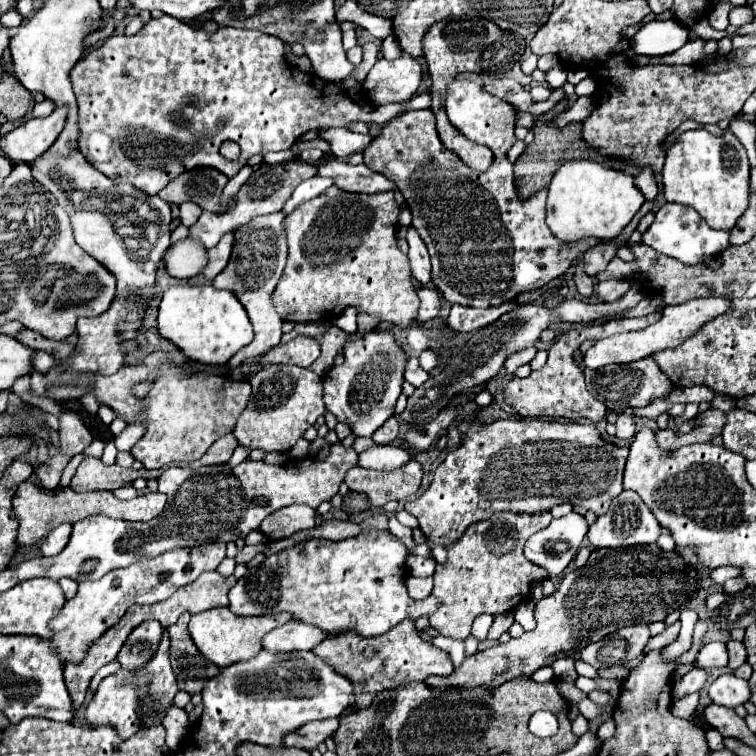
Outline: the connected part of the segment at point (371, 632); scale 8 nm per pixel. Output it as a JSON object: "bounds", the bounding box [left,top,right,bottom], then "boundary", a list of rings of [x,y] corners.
{"bounds":[230,531,442,637],"boundary":[[[364,531],[354,539],[328,541],[328,539],[306,539],[296,547],[286,551],[286,565],[278,563],[278,555],[266,557],[260,567],[248,569],[242,579],[230,589],[230,611],[236,615],[266,615],[290,611],[294,619],[316,625],[330,635],[344,631],[358,631],[364,637],[376,637],[398,625],[402,619],[418,619],[422,615],[430,617],[442,603],[438,597],[414,601],[406,591],[406,555],[408,549],[388,531]]]}

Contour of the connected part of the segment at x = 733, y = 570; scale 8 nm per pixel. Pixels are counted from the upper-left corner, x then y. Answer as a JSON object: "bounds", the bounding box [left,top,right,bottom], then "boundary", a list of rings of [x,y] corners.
{"bounds":[709,566,740,584],"boundary":[[[722,566],[711,571],[709,577],[715,583],[723,584],[726,580],[740,575],[740,569],[735,566]]]}

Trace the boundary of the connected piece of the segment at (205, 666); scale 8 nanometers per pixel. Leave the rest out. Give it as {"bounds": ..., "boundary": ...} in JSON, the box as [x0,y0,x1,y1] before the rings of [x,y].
{"bounds":[166,613,220,695],"boundary":[[[182,613],[180,619],[166,631],[170,637],[170,661],[178,679],[178,689],[194,695],[200,693],[204,681],[214,677],[220,669],[196,649],[188,633],[188,619],[190,613]]]}

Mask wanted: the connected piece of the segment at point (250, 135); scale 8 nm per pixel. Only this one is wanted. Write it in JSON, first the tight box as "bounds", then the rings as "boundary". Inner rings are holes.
{"bounds":[70,15,430,195],"boundary":[[[162,15],[160,19],[150,19],[142,29],[140,33],[136,33],[134,37],[126,37],[126,35],[112,35],[110,39],[106,39],[106,43],[102,47],[96,47],[92,51],[88,51],[86,57],[82,57],[74,69],[70,71],[70,81],[72,81],[72,89],[74,89],[74,95],[76,95],[76,101],[78,101],[78,125],[80,125],[80,139],[78,139],[78,145],[80,145],[80,151],[86,155],[86,159],[92,165],[96,167],[98,171],[102,171],[106,177],[114,179],[114,181],[126,181],[126,183],[132,183],[136,185],[138,189],[142,189],[144,193],[150,193],[150,195],[156,195],[160,189],[164,189],[174,177],[178,177],[180,173],[184,171],[190,171],[198,165],[204,165],[204,167],[214,167],[218,169],[220,173],[224,173],[226,177],[234,177],[248,161],[248,157],[256,155],[256,153],[268,153],[268,151],[284,151],[284,149],[290,149],[304,133],[308,131],[322,131],[322,129],[330,129],[330,127],[344,127],[348,123],[354,123],[354,121],[364,121],[364,123],[378,123],[378,125],[384,125],[388,123],[390,119],[394,119],[396,115],[400,115],[402,111],[406,109],[428,109],[430,107],[430,95],[428,93],[422,93],[422,95],[414,95],[412,101],[408,105],[398,105],[398,103],[392,103],[392,105],[380,105],[380,107],[372,107],[372,105],[360,105],[356,103],[354,99],[350,99],[346,95],[346,91],[342,93],[342,89],[338,89],[334,83],[330,81],[324,81],[320,77],[316,77],[314,73],[300,73],[300,71],[294,71],[294,67],[290,67],[284,59],[284,43],[278,39],[278,37],[272,37],[272,35],[266,35],[266,33],[256,33],[254,29],[232,29],[232,27],[220,27],[216,33],[208,33],[204,29],[194,29],[198,25],[190,25],[186,21],[178,21],[174,17],[168,17],[168,15]],[[224,141],[236,141],[242,149],[242,155],[240,159],[236,161],[230,161],[230,159],[224,159],[220,155],[220,145]]]}

